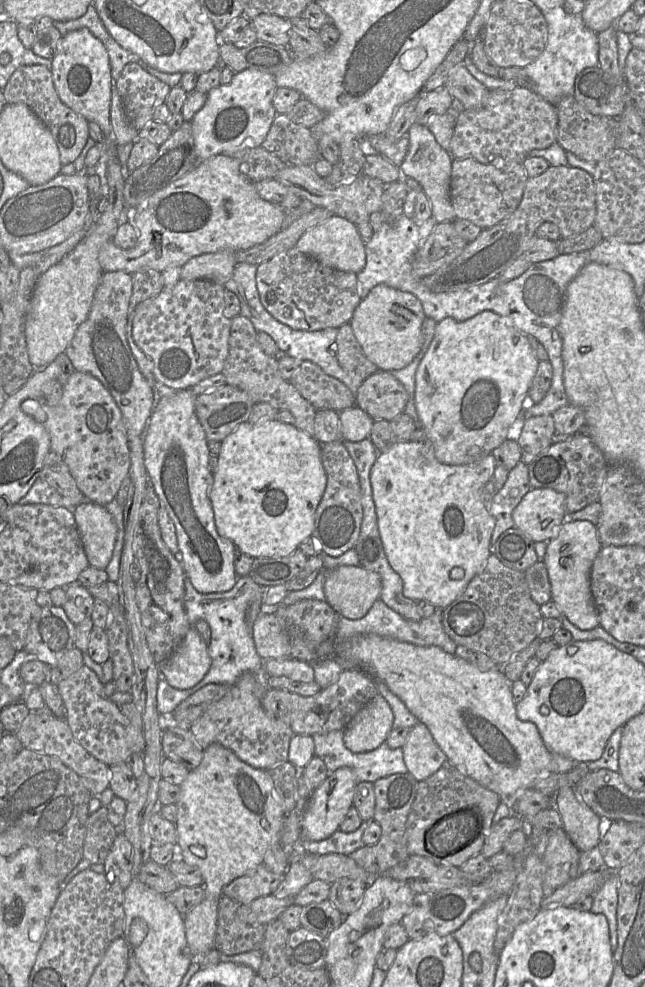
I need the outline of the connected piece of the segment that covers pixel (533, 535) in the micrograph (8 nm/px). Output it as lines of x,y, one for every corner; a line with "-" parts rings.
531,488
512,512
514,527
533,542
550,541
567,518
564,493

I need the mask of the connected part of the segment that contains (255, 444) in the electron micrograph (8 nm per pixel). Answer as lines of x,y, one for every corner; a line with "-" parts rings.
267,419
257,423
241,423
231,434
222,440
221,450
218,454
218,465
214,472
214,480
210,490
210,501
214,513
214,522
218,534
229,539
237,549
251,556
258,557
284,557
291,555
299,545
312,535
315,514
321,501
327,483
327,476
321,460
321,444
294,424
283,423
277,419

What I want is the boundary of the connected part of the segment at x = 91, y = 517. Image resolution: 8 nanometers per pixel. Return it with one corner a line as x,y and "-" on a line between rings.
92,501
81,503
73,513
89,566
105,569
112,558
118,531
111,514

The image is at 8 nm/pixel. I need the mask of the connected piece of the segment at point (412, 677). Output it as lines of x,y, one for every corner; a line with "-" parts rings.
375,634
358,635
343,643
335,639
331,641
335,648
330,657
336,658
343,669
361,670
376,682
383,682
419,722
428,727
448,761
482,786
497,793
502,801
511,804
521,791
533,788
538,777
546,771
565,773
578,765
573,759
551,752
536,724
518,718
511,682
501,665
496,669
480,671
469,661
448,654
437,646
417,646

